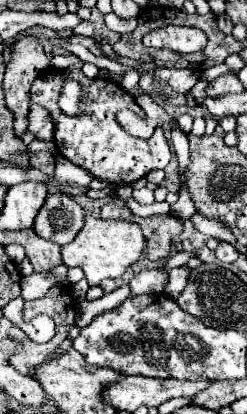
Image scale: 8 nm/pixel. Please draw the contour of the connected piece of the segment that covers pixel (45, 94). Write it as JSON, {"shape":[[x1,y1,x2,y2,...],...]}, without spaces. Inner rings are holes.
{"shape":[[48,68,44,70,34,82,32,82,32,102,44,106,54,122,54,142,58,152,68,158,70,162,82,166,88,170,94,178,114,184,114,186,128,186,140,178,144,178,150,170,156,168,166,168,170,162,170,146,168,140,162,132,162,128,156,128,154,134,148,140,134,138,130,136,116,120,118,110,132,110,140,118,144,118,144,110,136,104,136,98,128,94,118,82,108,80,108,78,86,78,80,68,68,68,68,70,58,70,58,68],[66,80,78,80,88,94,90,114,84,116,66,116,62,114,58,106,60,90]]}

